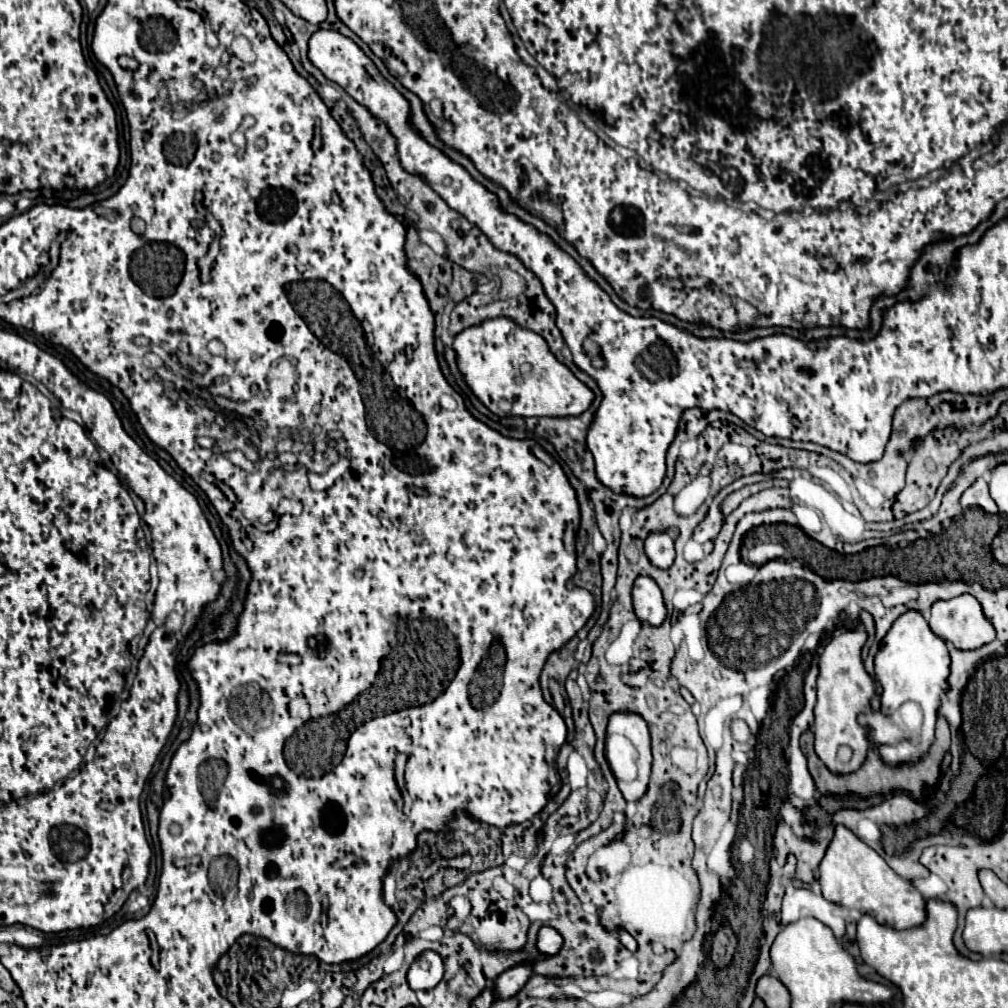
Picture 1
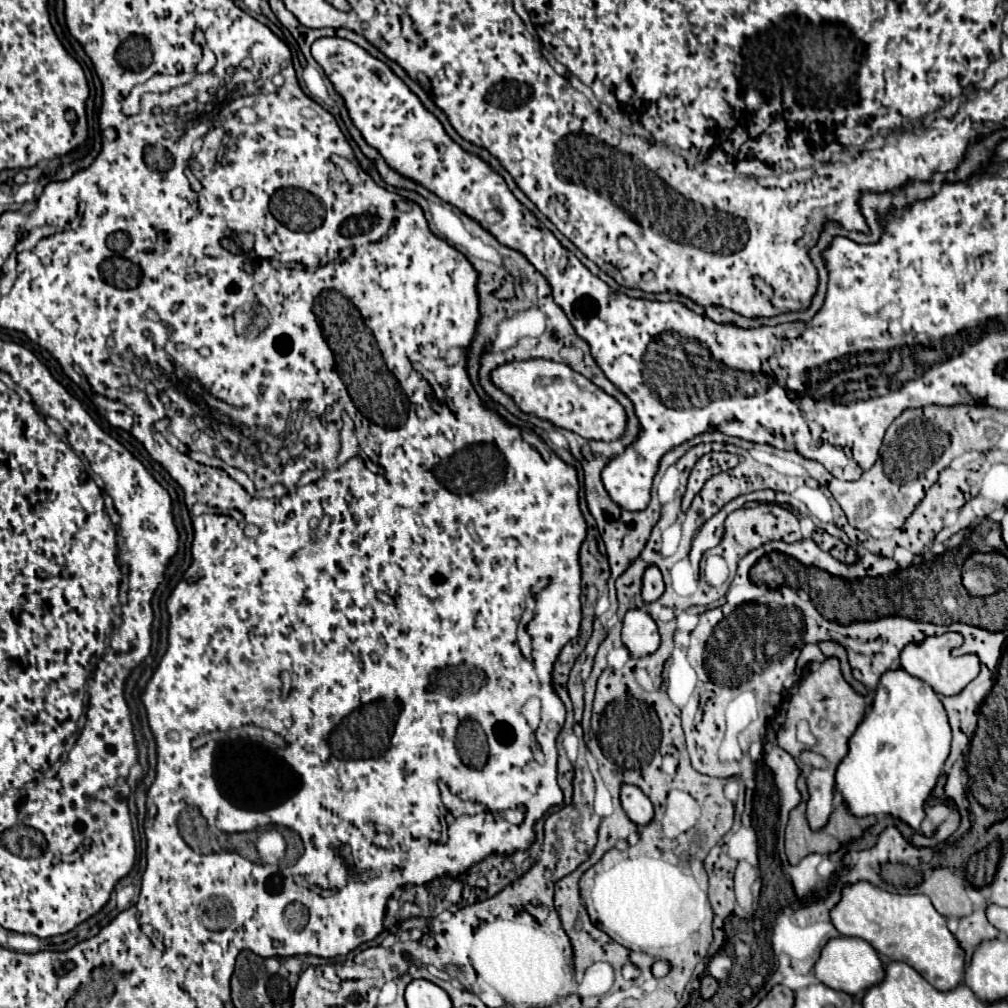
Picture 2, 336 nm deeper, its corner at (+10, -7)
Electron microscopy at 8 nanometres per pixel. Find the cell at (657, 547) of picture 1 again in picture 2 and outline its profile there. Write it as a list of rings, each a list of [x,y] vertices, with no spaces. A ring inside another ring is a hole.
[[[649,567],[643,575],[643,601],[653,603],[663,595],[663,591],[665,591],[665,583],[661,571],[657,567]]]

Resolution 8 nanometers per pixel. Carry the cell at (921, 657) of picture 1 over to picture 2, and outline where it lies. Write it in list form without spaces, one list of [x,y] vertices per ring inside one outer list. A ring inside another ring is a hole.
[[[903,669],[887,671],[875,691],[871,713],[849,741],[849,753],[835,771],[835,791],[845,797],[855,817],[891,815],[915,831],[923,819],[923,803],[933,791],[949,757],[951,727],[939,695]]]

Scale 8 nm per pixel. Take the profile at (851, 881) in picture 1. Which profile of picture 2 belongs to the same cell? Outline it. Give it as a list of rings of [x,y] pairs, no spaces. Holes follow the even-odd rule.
[[[867,881],[843,887],[841,895],[841,901],[831,911],[831,921],[839,933],[865,939],[883,957],[911,965],[937,991],[951,991],[961,983],[965,951],[927,895],[893,895]]]

